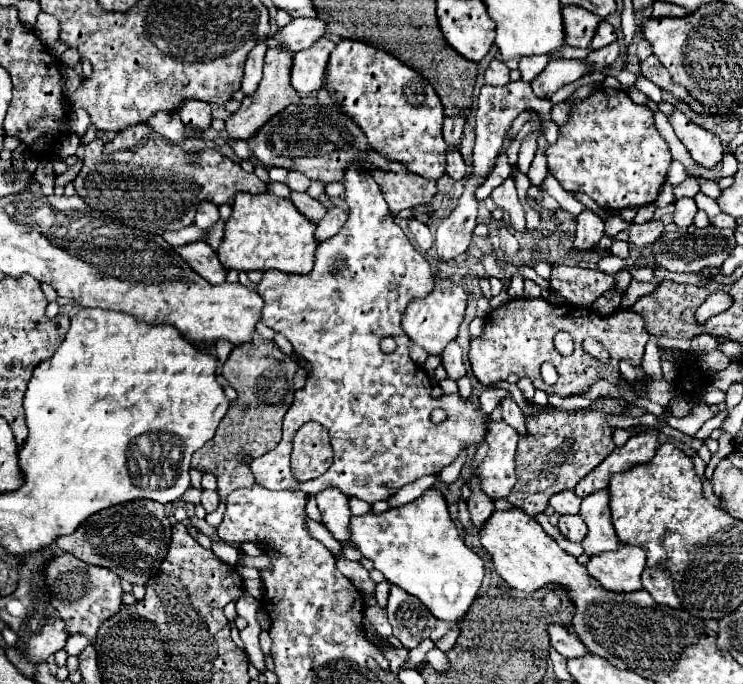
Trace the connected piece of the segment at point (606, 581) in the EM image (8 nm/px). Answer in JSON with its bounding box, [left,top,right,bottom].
[587,544,645,592]

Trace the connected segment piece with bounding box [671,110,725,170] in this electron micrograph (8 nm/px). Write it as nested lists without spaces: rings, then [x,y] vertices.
[[[679,110],[673,112],[671,116],[671,124],[675,128],[675,134],[677,138],[685,144],[687,152],[691,154],[691,158],[703,166],[703,168],[715,168],[723,154],[725,154],[725,148],[719,140],[719,136],[703,130],[701,126],[693,124],[685,114],[681,114]]]

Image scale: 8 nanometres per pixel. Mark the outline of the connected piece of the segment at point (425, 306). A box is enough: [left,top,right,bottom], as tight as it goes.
[403,280,467,354]

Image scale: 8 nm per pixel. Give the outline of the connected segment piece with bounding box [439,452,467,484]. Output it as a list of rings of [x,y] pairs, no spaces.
[[[461,452],[461,456],[457,456],[457,460],[453,460],[453,464],[449,464],[445,470],[441,470],[439,478],[445,484],[453,484],[461,476],[461,468],[465,466],[465,462],[467,462],[467,452]]]

